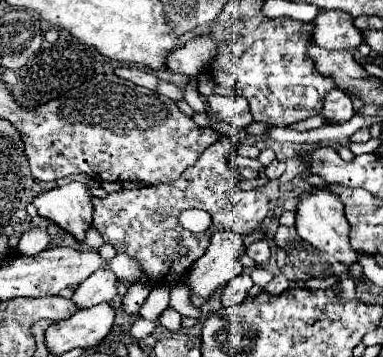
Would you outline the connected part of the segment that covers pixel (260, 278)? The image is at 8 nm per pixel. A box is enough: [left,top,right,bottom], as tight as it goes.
[249,267,274,287]

